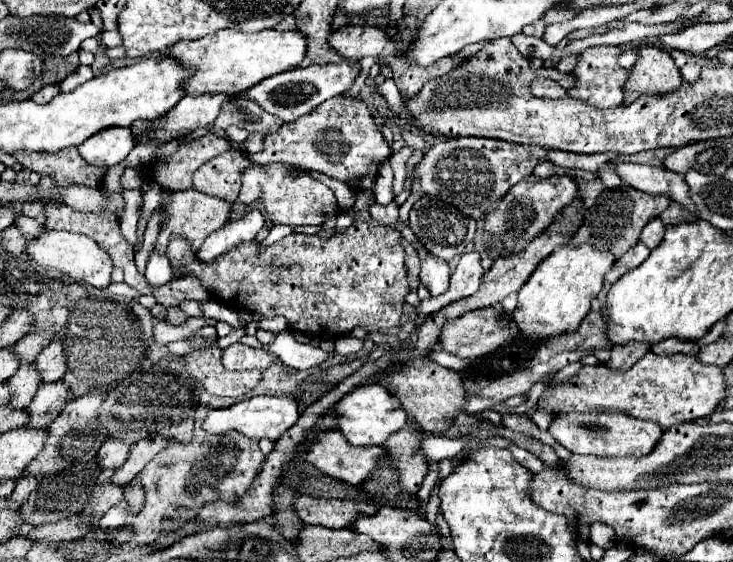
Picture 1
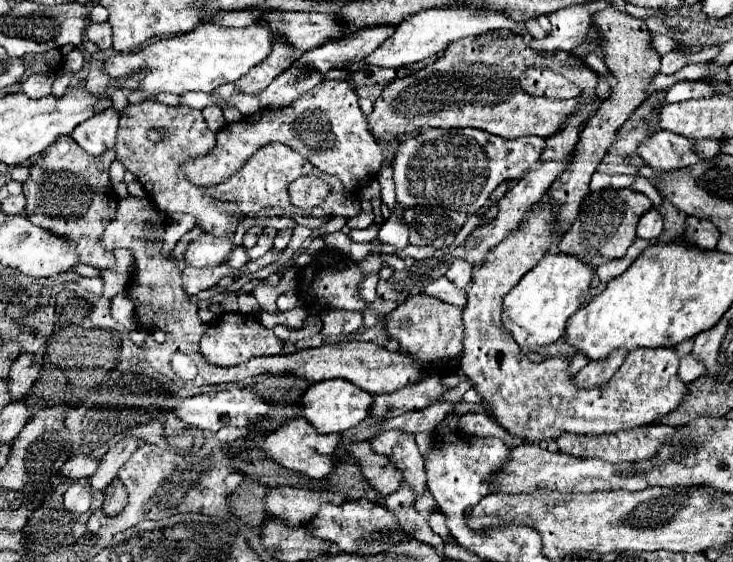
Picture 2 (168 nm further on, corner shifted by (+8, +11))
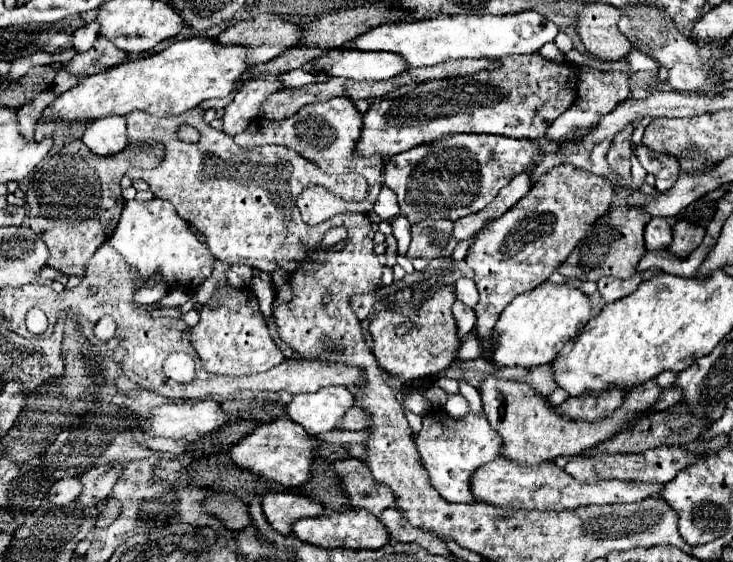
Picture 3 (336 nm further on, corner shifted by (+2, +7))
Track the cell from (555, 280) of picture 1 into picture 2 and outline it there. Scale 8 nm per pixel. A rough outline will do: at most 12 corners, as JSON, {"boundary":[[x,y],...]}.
{"boundary":[[548,252],[502,300],[526,354],[564,336],[594,270]]}

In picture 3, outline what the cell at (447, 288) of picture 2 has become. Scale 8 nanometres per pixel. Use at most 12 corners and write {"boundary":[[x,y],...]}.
{"boundary":[[460,300],[452,304],[460,338],[472,332],[476,324],[474,310]]}

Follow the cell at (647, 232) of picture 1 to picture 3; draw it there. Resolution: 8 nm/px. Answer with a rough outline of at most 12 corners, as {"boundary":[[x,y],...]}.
{"boundary":[[656,216],[644,228],[648,250],[666,248],[672,228],[666,218]]}

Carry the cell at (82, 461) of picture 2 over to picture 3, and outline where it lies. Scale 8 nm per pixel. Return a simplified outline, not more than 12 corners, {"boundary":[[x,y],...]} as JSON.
{"boundary":[[78,476],[56,480],[50,506],[68,506],[82,492]]}

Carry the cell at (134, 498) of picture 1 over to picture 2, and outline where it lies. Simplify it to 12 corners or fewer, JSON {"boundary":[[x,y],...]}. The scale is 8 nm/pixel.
{"boundary":[[120,480],[104,490],[102,512],[116,516],[126,506],[128,492]]}

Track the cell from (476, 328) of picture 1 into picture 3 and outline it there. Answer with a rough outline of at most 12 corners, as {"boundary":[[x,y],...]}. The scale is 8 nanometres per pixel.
{"boundary":[[454,286],[416,314],[370,322],[380,368],[406,380],[444,372],[462,346]]}

